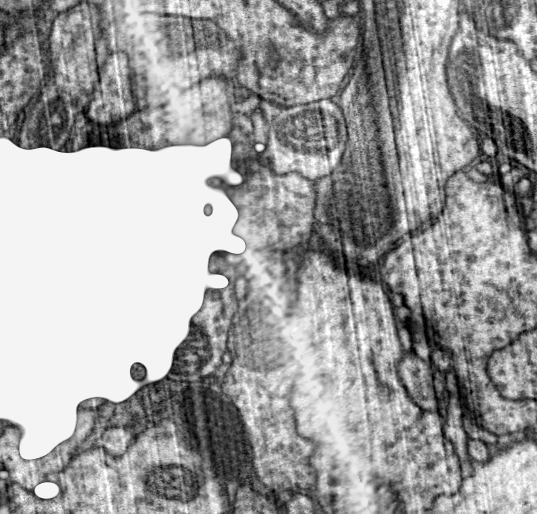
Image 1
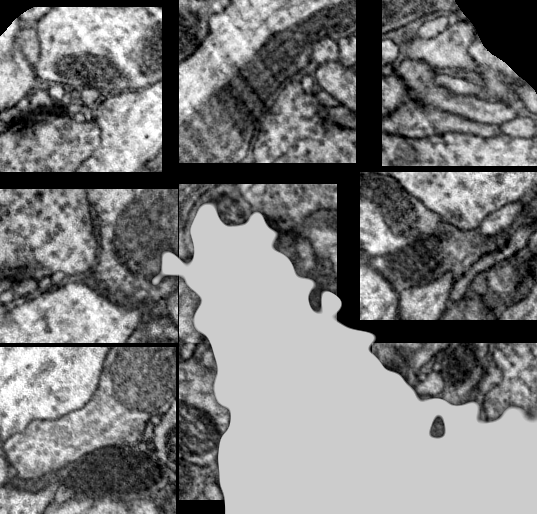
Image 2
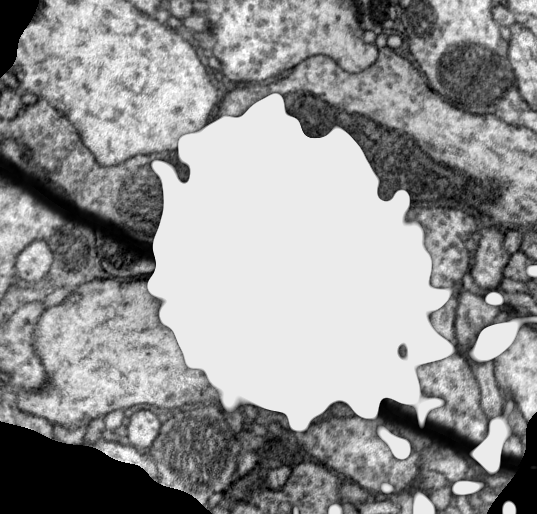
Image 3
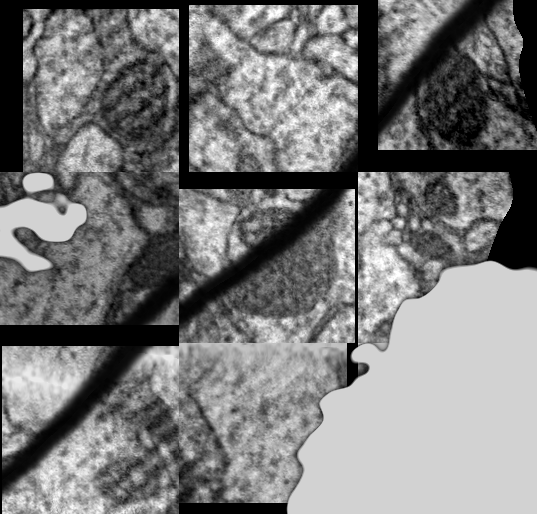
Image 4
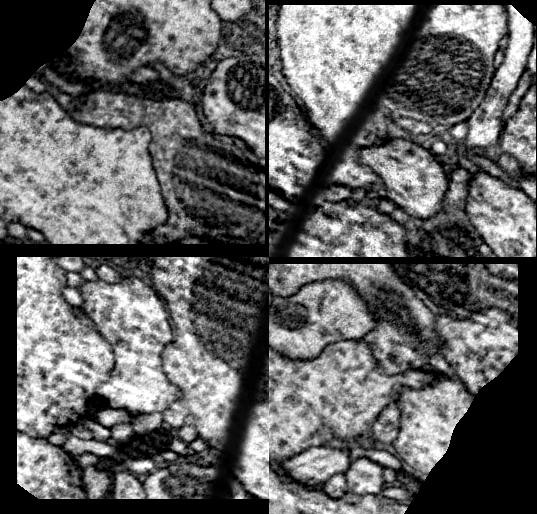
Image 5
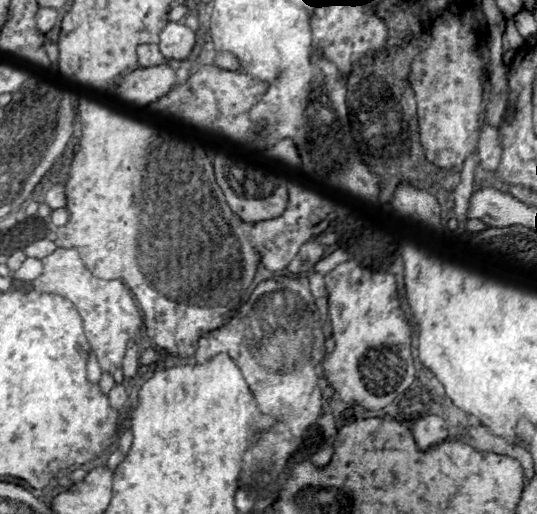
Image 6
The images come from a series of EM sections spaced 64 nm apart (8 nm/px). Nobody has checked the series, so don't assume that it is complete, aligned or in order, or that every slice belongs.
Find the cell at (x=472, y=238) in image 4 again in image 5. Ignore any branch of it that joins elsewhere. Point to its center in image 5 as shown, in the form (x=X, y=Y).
(x=127, y=491)

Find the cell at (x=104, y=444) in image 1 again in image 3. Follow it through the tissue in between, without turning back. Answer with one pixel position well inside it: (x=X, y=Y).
(x=34, y=261)

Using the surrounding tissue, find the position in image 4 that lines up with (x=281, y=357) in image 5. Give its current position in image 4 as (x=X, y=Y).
(x=290, y=158)

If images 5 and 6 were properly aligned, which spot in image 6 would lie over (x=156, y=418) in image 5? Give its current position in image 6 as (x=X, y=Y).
(x=50, y=244)

